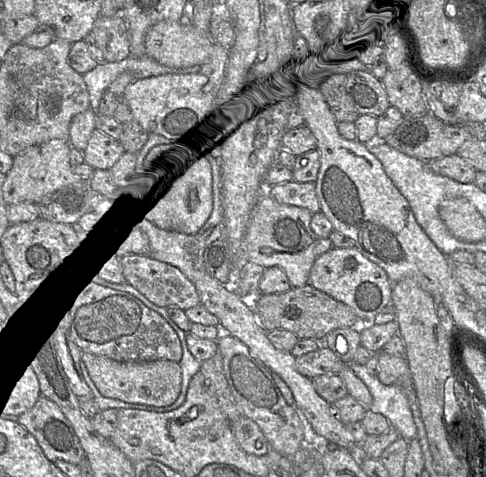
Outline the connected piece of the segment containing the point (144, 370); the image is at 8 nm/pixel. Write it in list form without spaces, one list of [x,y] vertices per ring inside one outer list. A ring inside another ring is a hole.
[[[82,352],[81,361],[86,365],[98,390],[105,397],[119,399],[127,403],[169,406],[177,400],[181,391],[181,367],[178,362],[172,360],[119,362],[107,357]]]

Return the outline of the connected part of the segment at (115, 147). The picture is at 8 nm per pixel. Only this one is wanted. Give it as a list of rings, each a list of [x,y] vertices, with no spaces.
[[[95,129],[83,151],[84,162],[94,170],[110,170],[124,152],[118,140]]]

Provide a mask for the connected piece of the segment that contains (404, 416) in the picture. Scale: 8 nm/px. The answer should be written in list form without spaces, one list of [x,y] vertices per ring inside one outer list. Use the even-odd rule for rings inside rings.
[[[353,361],[346,364],[368,387],[373,397],[370,410],[385,416],[400,437],[407,441],[417,439],[417,427],[408,399],[401,387],[384,385],[378,376],[373,376],[367,371],[365,365],[360,365]]]

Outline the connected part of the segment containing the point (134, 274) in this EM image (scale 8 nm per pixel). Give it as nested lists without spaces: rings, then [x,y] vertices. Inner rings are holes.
[[[126,255],[120,259],[120,267],[125,282],[159,307],[172,306],[185,311],[200,304],[194,283],[175,266],[152,259],[147,255]]]

